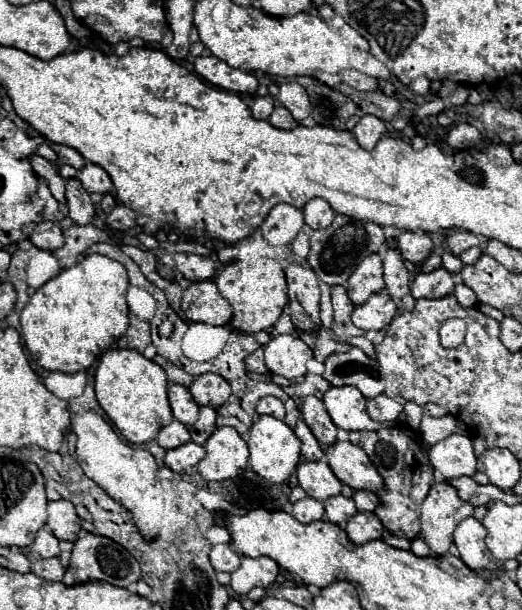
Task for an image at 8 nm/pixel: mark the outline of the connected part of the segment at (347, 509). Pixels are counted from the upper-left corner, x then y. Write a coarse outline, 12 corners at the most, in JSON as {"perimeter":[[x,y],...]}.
{"perimeter":[[334,495],[324,501],[326,521],[340,525],[354,513],[350,497]]}

